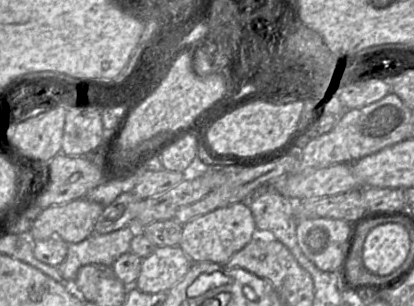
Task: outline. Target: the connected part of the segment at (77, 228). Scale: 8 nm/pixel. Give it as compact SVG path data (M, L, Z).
M88 198L50 206L35 219L29 239L32 243L49 238L79 243L94 233L95 223L105 207Z

